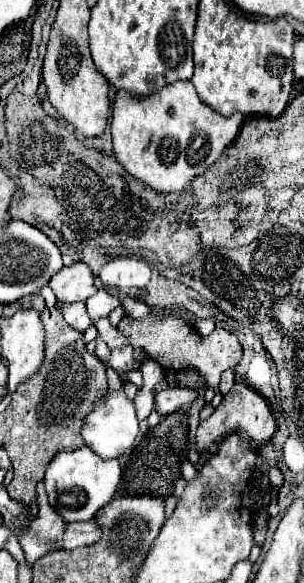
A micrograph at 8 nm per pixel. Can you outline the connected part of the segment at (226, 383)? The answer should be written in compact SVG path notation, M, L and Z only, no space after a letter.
M228 369L222 375L219 383L219 390L222 395L230 391L235 383L235 369Z

